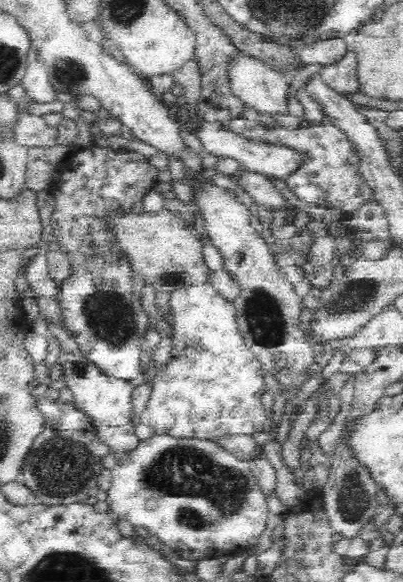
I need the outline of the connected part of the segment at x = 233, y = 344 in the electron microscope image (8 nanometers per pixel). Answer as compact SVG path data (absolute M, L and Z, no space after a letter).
M211 283L199 286L191 286L187 289L182 289L171 294L171 309L173 309L173 338L172 338L172 350L169 364L157 369L157 374L152 380L153 390L150 394L149 400L145 405L145 408L140 412L138 416L138 422L145 424L145 426L151 426L154 428L155 435L169 435L175 438L186 439L199 439L210 440L211 437L221 436L227 433L234 433L235 435L251 435L255 432L263 432L267 430L268 420L266 418L266 412L260 401L259 393L261 389L265 387L263 376L263 369L260 365L259 359L255 356L251 349L244 343L243 337L239 332L236 325L237 309L235 303L229 303L218 294L218 291L212 286Z

